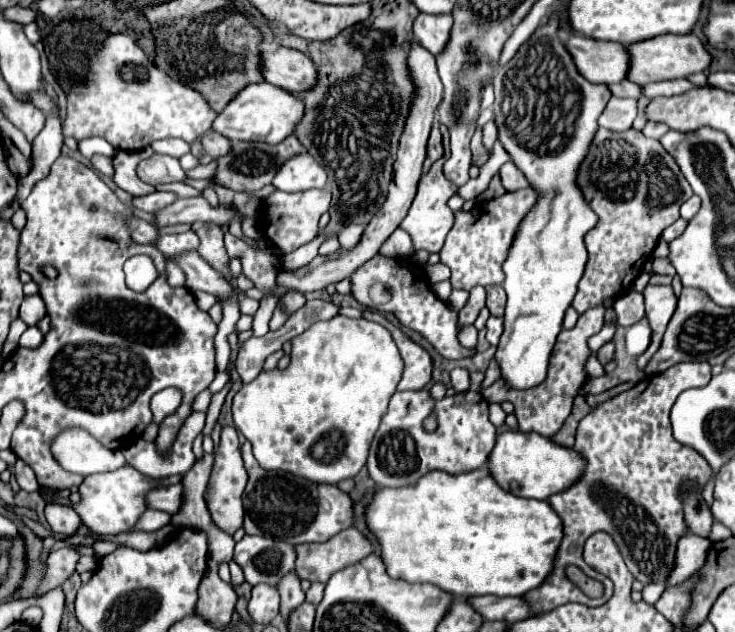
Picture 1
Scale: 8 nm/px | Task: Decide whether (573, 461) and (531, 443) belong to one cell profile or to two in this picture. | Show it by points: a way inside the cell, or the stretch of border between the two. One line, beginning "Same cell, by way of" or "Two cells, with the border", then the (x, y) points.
Same cell, by way of (552, 454)

